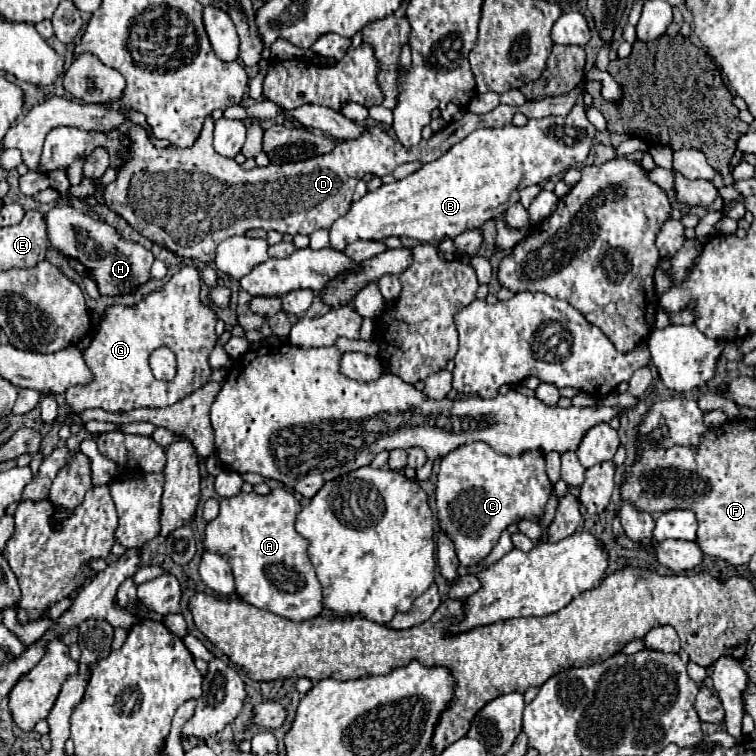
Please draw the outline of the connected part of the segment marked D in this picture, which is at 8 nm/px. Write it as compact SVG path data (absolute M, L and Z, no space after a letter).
M591 67L587 71L587 75L583 77L583 83L565 95L547 97L547 99L539 99L539 101L527 101L521 107L497 105L493 111L489 111L485 115L475 115L471 111L465 111L461 121L449 123L445 129L433 133L431 139L421 139L421 143L411 149L405 149L399 141L393 141L379 125L373 125L373 127L367 127L361 137L351 139L351 141L339 141L331 153L321 155L317 159L307 159L307 161L289 163L289 165L255 167L251 171L245 171L241 165L235 163L235 159L227 159L227 157L221 157L219 153L215 153L215 149L211 145L211 139L213 139L213 118L211 115L206 117L201 135L197 137L193 147L185 147L185 149L177 149L177 147L157 149L151 145L145 129L139 125L133 125L129 131L131 147L129 147L129 151L121 153L125 163L119 169L117 181L113 181L113 193L105 193L105 201L111 211L121 215L143 237L173 251L175 255L179 255L183 259L197 259L197 261L211 265L215 261L215 249L221 241L225 241L227 237L233 237L233 235L243 235L249 229L265 229L265 231L273 229L273 231L291 233L291 235L295 235L295 233L311 235L317 229L329 229L333 225L333 221L337 221L339 217L343 217L349 211L353 189L355 189L357 181L361 181L363 175L367 175L367 173L383 177L387 173L393 173L393 169L403 163L435 161L445 151L449 151L455 143L463 141L471 131L475 131L479 127L509 125L509 121L515 113L525 113L529 119L531 117L549 117L549 115L565 117L573 109L577 97L583 93L583 87L589 81L597 81L597 79L593 79L595 71L603 73L597 67Z

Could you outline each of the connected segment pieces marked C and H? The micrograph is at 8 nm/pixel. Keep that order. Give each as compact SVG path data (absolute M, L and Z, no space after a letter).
M477 441L447 453L441 459L441 469L437 475L437 513L439 513L441 529L447 529L447 535L455 543L455 553L459 563L467 567L483 561L497 545L501 531L507 529L507 525L515 523L517 519L537 521L551 495L551 489L553 485L547 479L545 455L541 451L525 451L519 457L509 457L495 453L487 443Z
M57 205L47 213L47 231L49 241L65 257L79 257L95 269L95 281L101 295L127 295L137 285L149 281L149 269L153 265L153 253L143 245L125 239L115 227L93 221L89 215L79 213L69 205Z

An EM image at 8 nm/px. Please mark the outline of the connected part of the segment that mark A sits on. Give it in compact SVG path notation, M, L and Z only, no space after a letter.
M271 489L269 495L257 495L255 491L251 491L251 493L239 493L233 497L223 497L219 501L219 515L207 523L205 539L203 539L203 549L211 553L219 553L229 561L235 575L237 595L245 603L271 611L291 621L313 619L323 609L321 585L317 581L315 569L307 555L309 543L305 537L301 537L295 531L295 517L299 511L301 511L299 501L287 489Z

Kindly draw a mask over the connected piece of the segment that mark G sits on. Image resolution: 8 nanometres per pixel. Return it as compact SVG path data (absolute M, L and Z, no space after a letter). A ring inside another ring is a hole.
M183 267L159 291L153 291L145 299L141 299L141 303L131 307L125 305L109 307L99 323L99 331L91 337L89 345L83 349L83 359L93 375L91 383L75 385L65 391L65 401L71 407L71 411L83 413L85 409L99 407L109 413L117 413L117 411L131 411L141 407L167 407L173 405L175 401L181 401L185 395L193 393L195 389L203 387L211 377L211 367L207 359L217 341L215 335L217 315L207 305L201 303L199 285L201 285L199 271L195 267ZM157 347L169 347L177 355L177 377L171 381L157 381L151 373L149 355Z

